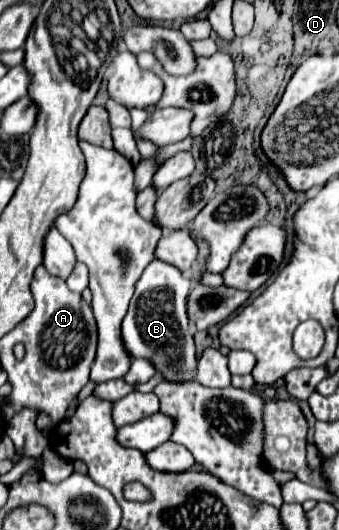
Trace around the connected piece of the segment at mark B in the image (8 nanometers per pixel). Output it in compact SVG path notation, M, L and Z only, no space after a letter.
M154 259L136 283L130 309L122 321L122 339L130 355L154 359L154 363L158 363L158 373L168 381L192 379L190 373L196 369L194 335L186 313L190 287L192 283L182 275L182 271L178 271L178 267Z

